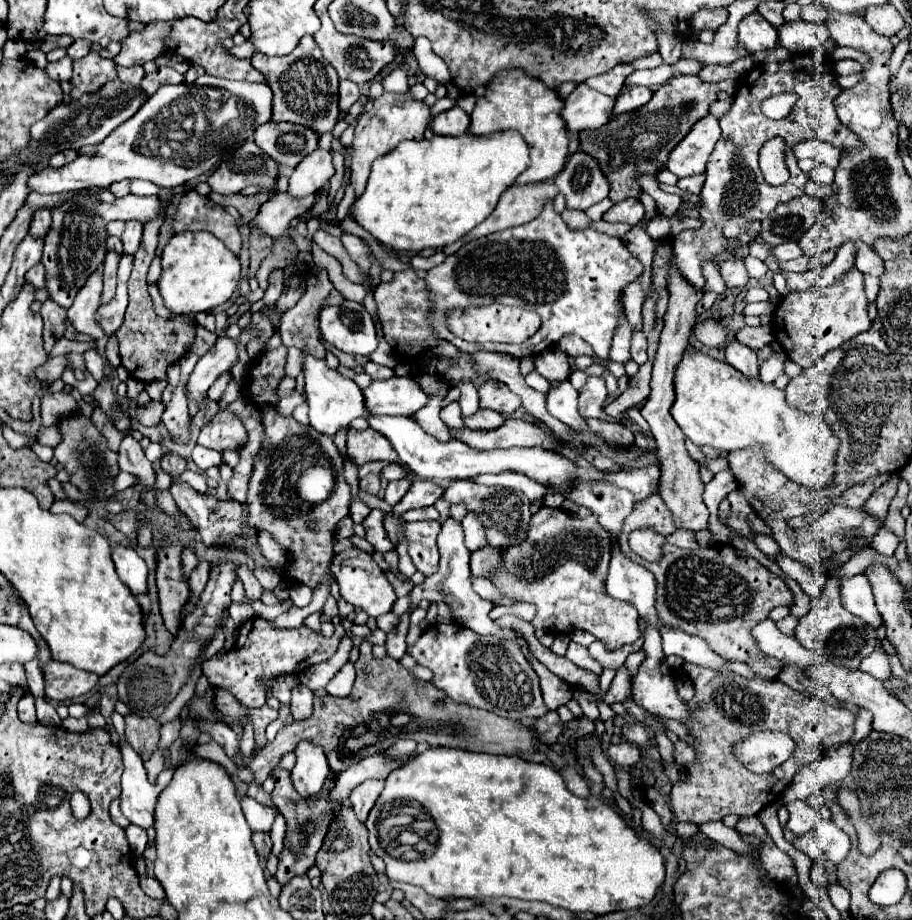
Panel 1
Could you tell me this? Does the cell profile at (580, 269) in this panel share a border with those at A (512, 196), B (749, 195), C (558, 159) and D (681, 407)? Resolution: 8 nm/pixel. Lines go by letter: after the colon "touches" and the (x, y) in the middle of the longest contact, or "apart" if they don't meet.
A: touches (502, 230)
B: apart
C: apart
D: apart

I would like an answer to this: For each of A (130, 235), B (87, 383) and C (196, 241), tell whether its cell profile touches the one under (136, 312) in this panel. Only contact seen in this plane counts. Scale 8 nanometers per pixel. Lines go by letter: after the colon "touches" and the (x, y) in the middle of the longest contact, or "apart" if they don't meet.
A: touches (141, 240)
B: apart
C: touches (182, 315)

